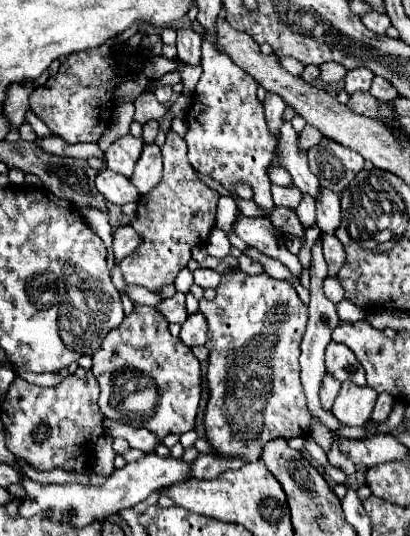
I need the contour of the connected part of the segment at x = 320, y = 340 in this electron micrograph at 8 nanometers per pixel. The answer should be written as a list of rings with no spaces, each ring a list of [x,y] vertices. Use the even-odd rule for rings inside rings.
[[[317,240],[315,242],[315,248],[313,248],[313,260],[311,260],[311,286],[309,286],[309,294],[311,294],[311,300],[309,300],[309,324],[307,324],[307,330],[305,330],[305,336],[303,336],[303,342],[301,342],[301,382],[303,382],[303,390],[305,390],[305,398],[307,398],[307,408],[311,412],[313,418],[317,418],[319,424],[323,424],[329,432],[331,432],[331,438],[333,438],[333,444],[327,452],[327,460],[329,464],[333,464],[335,468],[339,468],[345,476],[351,476],[355,474],[355,464],[349,462],[349,458],[339,450],[339,428],[343,426],[331,412],[327,412],[323,406],[321,406],[321,400],[319,400],[319,388],[321,388],[321,380],[325,376],[325,346],[331,342],[331,332],[333,328],[339,324],[339,316],[337,316],[337,306],[325,296],[323,292],[323,280],[327,278],[327,266],[325,266],[325,260],[323,260],[323,252],[321,252],[321,242]]]

